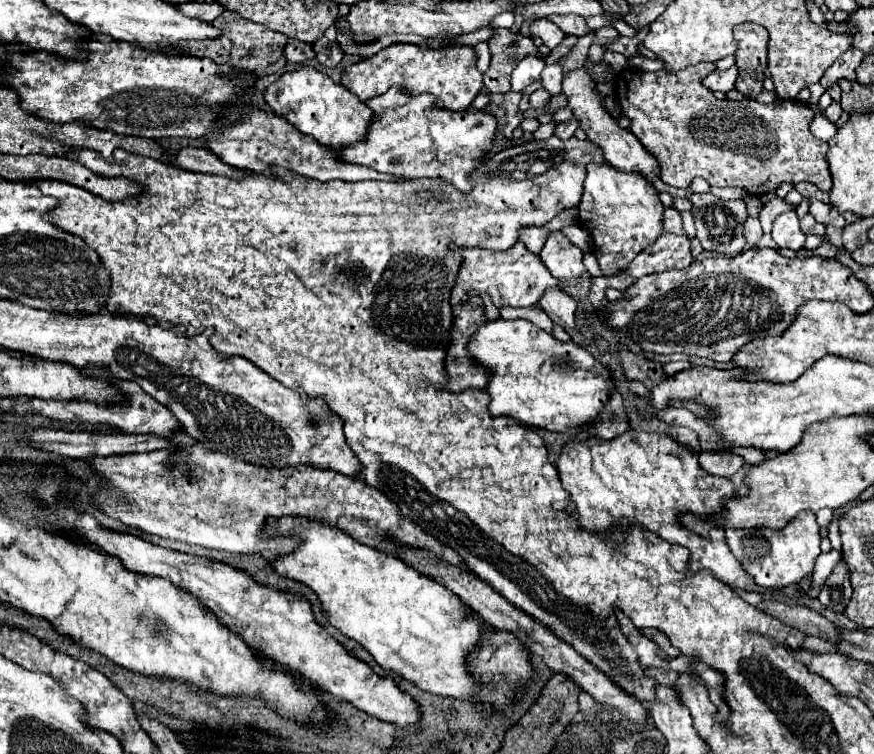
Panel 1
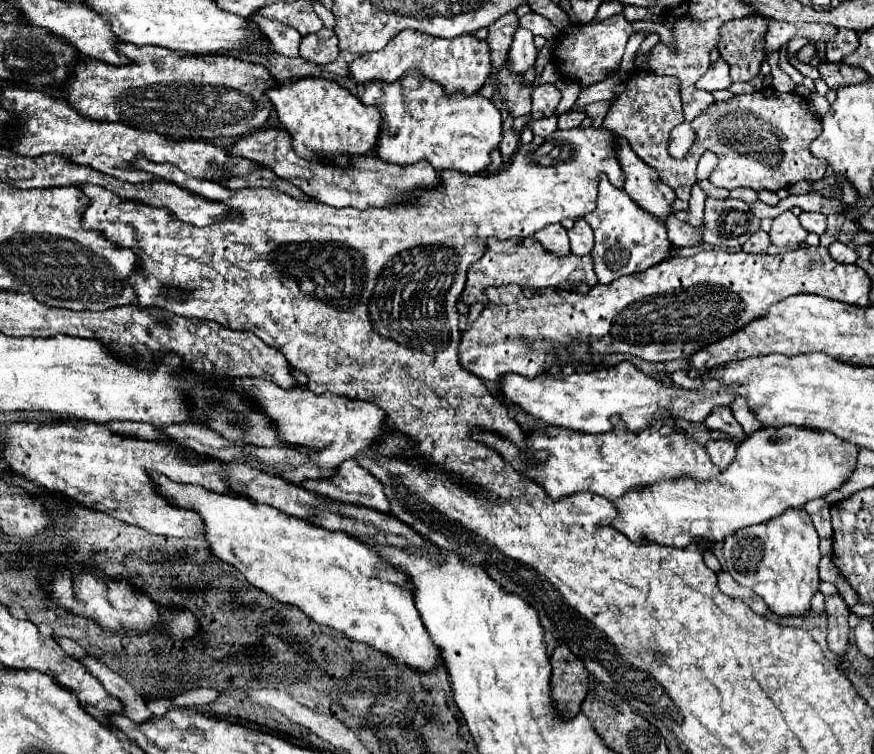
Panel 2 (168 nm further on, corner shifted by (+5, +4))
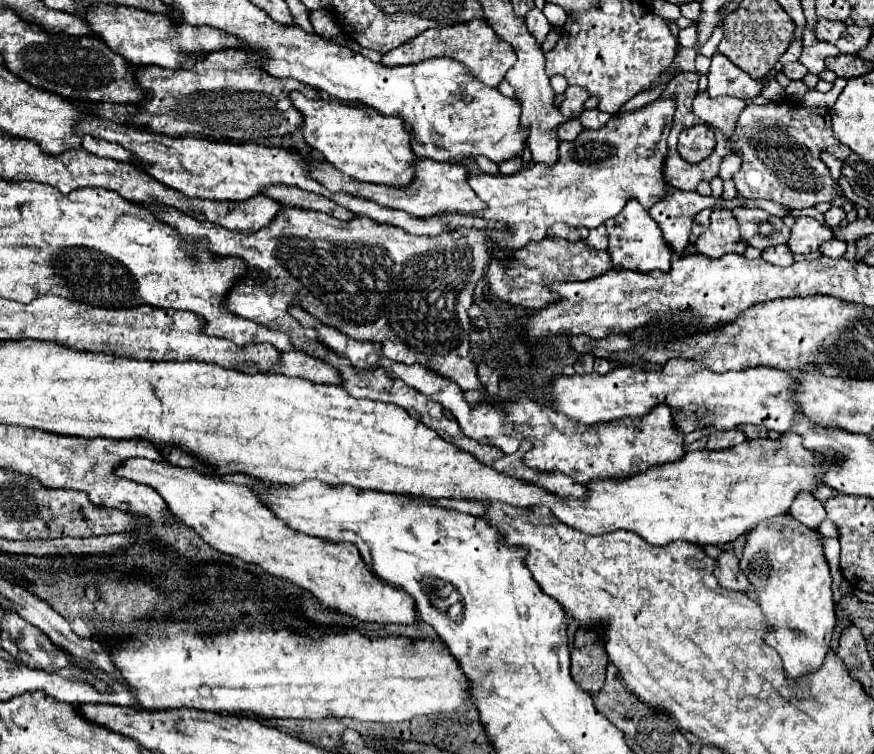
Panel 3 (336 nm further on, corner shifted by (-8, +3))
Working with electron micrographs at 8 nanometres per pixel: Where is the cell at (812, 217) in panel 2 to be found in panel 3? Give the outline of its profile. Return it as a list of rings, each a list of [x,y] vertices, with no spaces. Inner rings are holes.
[[[832,206],[832,208],[824,214],[824,220],[826,220],[826,224],[828,224],[828,226],[838,226],[838,224],[844,220],[844,216],[846,216],[846,212],[844,212],[842,208]]]

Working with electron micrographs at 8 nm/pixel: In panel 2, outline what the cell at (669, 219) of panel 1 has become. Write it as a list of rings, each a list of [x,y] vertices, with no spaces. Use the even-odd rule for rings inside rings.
[[[671,215],[667,221],[667,233],[669,233],[669,241],[671,245],[675,245],[677,249],[681,247],[695,247],[695,245],[701,245],[703,243],[703,231],[705,227],[691,227],[689,223],[683,223],[679,221],[675,215]]]

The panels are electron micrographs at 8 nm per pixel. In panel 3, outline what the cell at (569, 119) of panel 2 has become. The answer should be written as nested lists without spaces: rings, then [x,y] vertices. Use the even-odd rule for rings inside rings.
[[[584,110],[582,112],[582,116],[578,118],[580,120],[580,124],[582,124],[582,128],[592,128],[592,130],[598,130],[600,126],[604,126],[606,122],[608,122],[608,118],[610,118],[610,114],[608,112],[600,112],[600,110]]]

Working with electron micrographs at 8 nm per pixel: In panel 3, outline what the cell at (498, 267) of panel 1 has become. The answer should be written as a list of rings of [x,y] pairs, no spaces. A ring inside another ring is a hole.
[[[546,236],[540,242],[530,242],[524,248],[512,252],[506,260],[492,260],[486,272],[490,294],[500,302],[522,305],[524,308],[542,308],[546,302],[554,302],[554,292],[548,290],[550,282],[574,282],[590,280],[612,269],[610,255],[606,250],[590,250],[584,242],[566,242]]]

